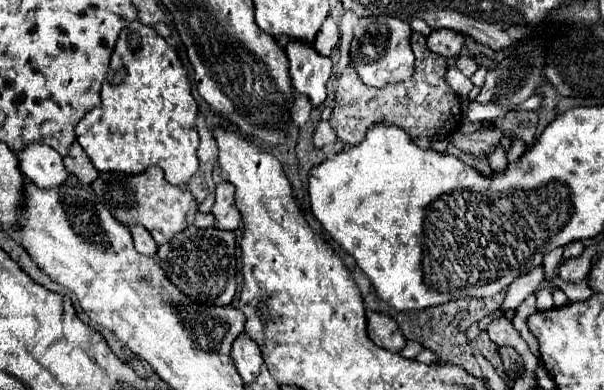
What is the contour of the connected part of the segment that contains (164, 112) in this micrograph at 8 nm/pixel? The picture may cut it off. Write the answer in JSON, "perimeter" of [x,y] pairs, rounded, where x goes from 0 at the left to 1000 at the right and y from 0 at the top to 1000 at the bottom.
{"perimeter":[[[222,51],[195,92],[182,154],[182,185],[169,215],[169,267],[166,277],[149,282],[146,297],[132,308],[132,318],[126,323],[126,359],[166,441],[185,436],[205,446],[232,446],[245,426],[258,421],[272,436],[278,467],[285,467],[288,477],[301,477],[328,436],[325,385],[331,369],[331,349],[325,333],[325,297],[328,267],[315,236],[311,190],[301,174],[291,128],[252,67]]]}

